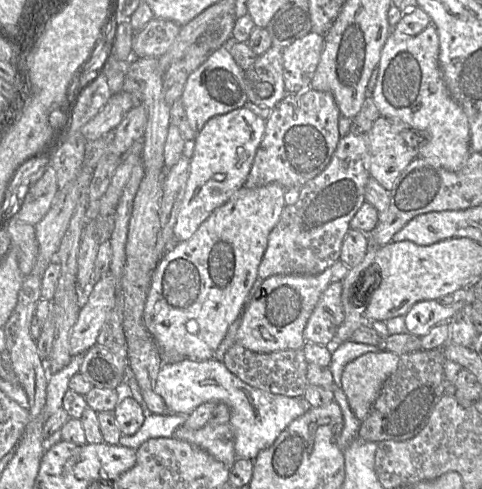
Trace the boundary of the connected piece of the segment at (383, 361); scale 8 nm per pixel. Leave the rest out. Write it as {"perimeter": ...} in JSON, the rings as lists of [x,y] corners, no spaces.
{"perimeter":[[[389,351],[371,352],[349,362],[342,373],[341,388],[356,418],[362,423],[385,380],[396,370],[400,357]]]}

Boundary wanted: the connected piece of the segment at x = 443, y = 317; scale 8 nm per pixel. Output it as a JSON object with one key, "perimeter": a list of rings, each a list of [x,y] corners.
{"perimeter":[[[425,300],[414,304],[404,315],[408,333],[422,337],[434,326],[449,322],[455,314],[452,307],[441,306],[436,300]]]}

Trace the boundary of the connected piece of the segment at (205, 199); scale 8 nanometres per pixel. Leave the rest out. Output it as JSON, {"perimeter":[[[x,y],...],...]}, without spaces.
{"perimeter":[[[241,107],[212,117],[197,133],[186,190],[174,226],[177,242],[190,239],[215,209],[244,186],[265,129],[266,120]]]}

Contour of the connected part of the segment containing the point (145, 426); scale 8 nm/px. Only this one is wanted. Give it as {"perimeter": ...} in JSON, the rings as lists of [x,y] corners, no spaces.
{"perimeter":[[[142,410],[145,420],[140,429],[131,436],[121,435],[119,443],[121,446],[136,450],[144,442],[153,438],[172,438],[177,428],[182,426],[187,418],[184,415],[174,413],[152,414],[149,410]]]}

